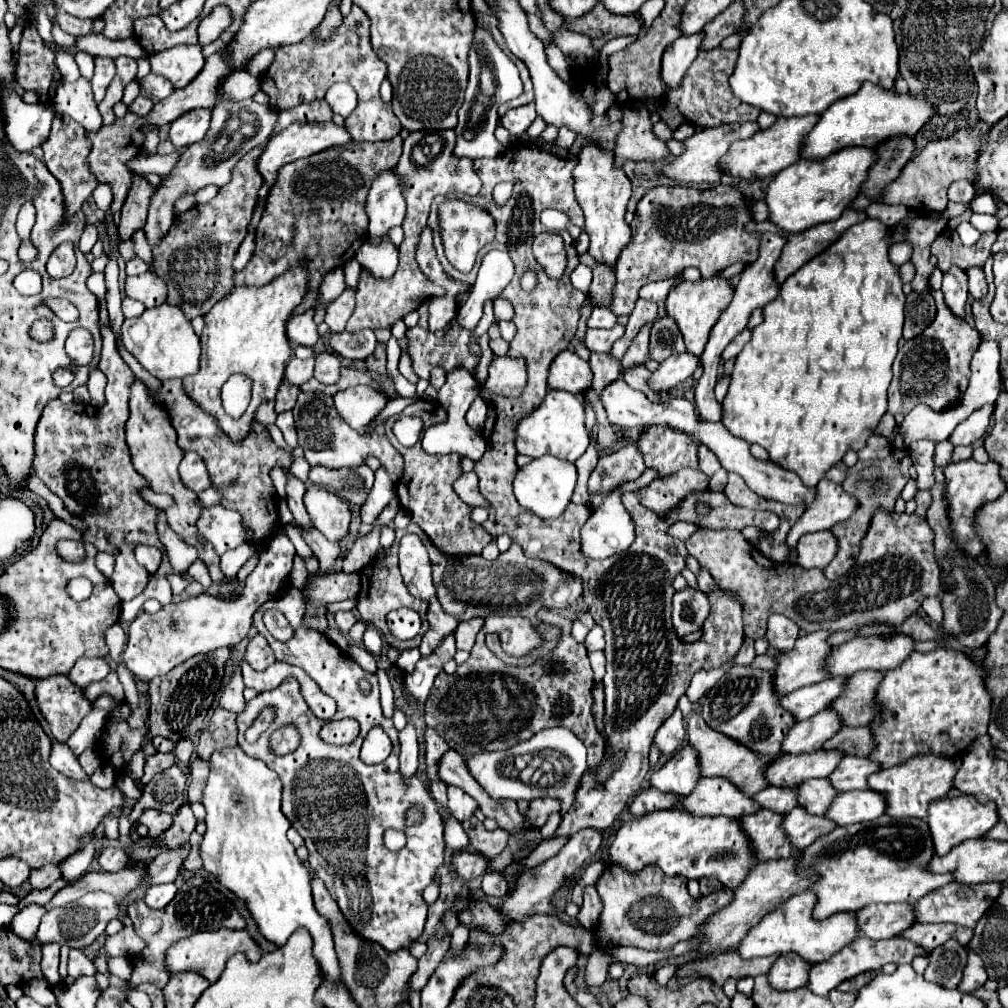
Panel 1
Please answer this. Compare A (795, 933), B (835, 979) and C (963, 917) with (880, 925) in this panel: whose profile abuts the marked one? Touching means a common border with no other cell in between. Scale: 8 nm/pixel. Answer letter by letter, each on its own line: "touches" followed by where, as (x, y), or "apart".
A: touches (857, 923)
B: touches (879, 939)
C: touches (914, 913)

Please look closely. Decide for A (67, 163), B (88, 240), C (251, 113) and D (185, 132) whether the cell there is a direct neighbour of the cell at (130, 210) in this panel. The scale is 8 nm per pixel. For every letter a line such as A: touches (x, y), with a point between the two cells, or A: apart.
A: apart
B: apart
C: touches (149, 207)
D: apart

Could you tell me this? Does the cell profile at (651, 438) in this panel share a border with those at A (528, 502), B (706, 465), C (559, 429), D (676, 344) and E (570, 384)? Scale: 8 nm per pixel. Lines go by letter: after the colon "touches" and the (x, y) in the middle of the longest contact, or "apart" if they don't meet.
A: apart
B: touches (697, 455)
C: apart
D: apart
E: apart

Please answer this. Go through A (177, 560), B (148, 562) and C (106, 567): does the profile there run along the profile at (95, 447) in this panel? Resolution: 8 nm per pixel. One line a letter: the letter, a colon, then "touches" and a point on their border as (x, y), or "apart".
A: touches (157, 529)
B: touches (143, 544)
C: touches (111, 554)

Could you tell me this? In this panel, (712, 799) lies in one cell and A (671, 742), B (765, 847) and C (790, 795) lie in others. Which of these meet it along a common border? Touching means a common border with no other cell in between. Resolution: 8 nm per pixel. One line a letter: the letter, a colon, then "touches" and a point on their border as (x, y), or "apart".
A: apart
B: touches (748, 814)
C: touches (757, 802)

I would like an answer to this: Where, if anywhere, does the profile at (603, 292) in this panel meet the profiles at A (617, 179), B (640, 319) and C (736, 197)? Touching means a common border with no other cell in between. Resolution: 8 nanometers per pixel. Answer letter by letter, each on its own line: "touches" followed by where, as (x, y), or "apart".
A: touches (599, 263)
B: apart
C: touches (613, 288)

